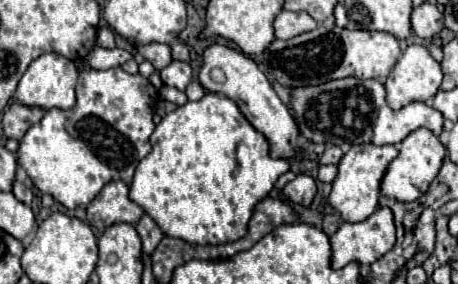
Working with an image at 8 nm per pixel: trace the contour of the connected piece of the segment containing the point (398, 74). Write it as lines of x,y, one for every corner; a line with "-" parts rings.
410,45
386,79
386,93
388,93
386,101
392,109
402,109
412,101
428,101
436,95
436,91
440,89
440,83
442,83
440,63
432,59
430,51
424,45

